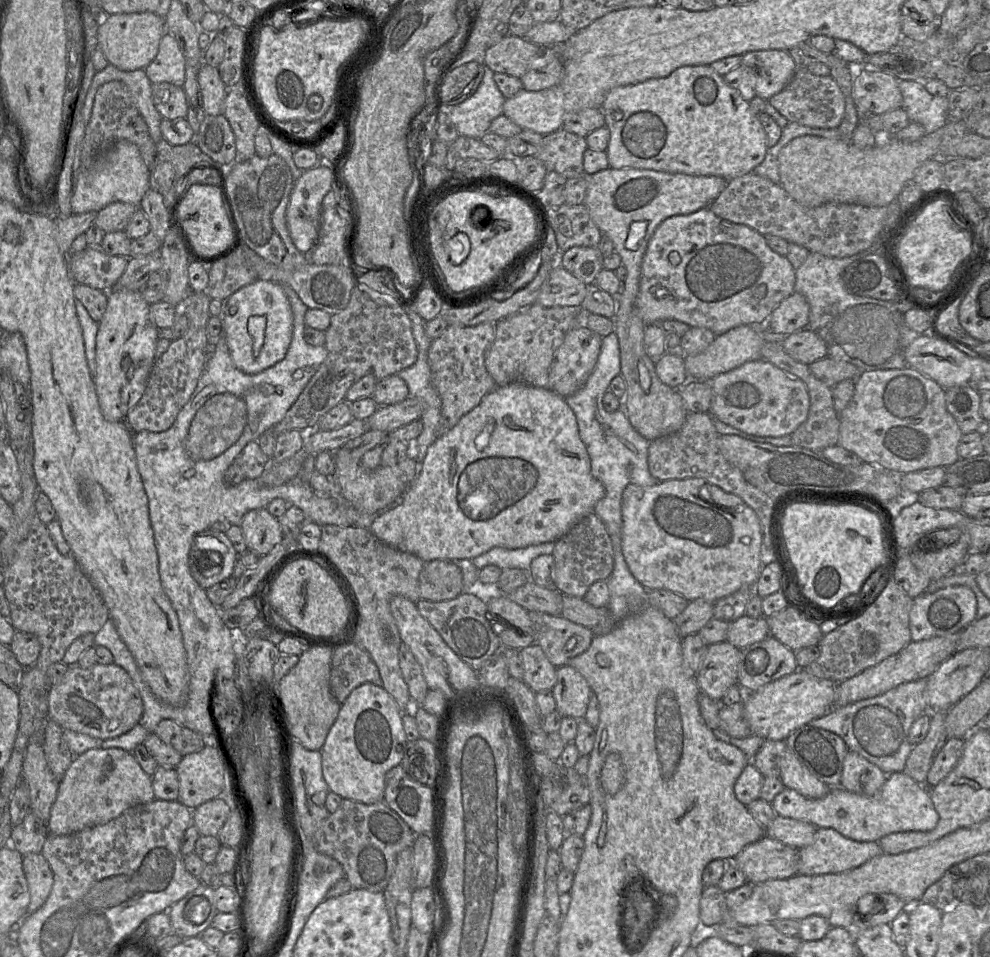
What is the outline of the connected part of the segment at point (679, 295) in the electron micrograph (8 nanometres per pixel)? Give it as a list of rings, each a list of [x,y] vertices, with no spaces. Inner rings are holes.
[[[709,207],[702,208],[692,214],[676,215],[662,221],[649,240],[641,266],[641,277],[638,291],[639,315],[646,325],[659,324],[663,320],[673,319],[684,322],[690,327],[701,327],[711,330],[716,336],[741,325],[763,326],[773,310],[788,296],[795,292],[796,274],[792,264],[785,256],[777,254],[767,244],[765,236],[742,224],[736,224],[716,216]],[[759,286],[766,287],[764,297],[757,298],[754,291]]]

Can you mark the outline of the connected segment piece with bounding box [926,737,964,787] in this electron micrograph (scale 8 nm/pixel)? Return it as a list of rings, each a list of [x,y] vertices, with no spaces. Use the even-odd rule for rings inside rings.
[[[949,737],[933,760],[927,773],[928,787],[937,785],[955,767],[964,747],[964,738]]]

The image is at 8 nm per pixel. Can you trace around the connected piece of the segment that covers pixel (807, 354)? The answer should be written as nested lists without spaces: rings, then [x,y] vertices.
[[[802,329],[781,339],[784,351],[792,358],[810,365],[828,356],[824,341],[810,329]]]

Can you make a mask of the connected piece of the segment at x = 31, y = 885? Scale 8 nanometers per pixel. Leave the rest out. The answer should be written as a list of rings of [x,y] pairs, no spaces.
[[[41,852],[23,856],[23,870],[30,893],[26,914],[29,916],[46,902],[53,886],[54,875]]]

